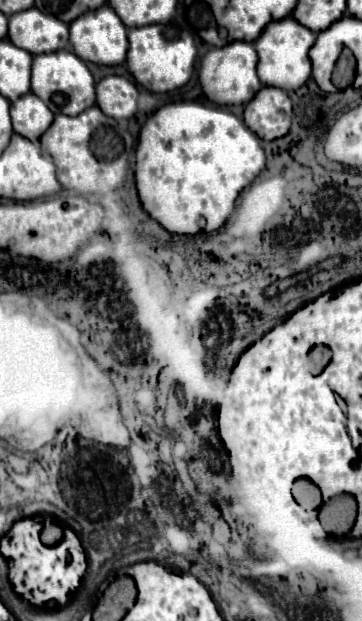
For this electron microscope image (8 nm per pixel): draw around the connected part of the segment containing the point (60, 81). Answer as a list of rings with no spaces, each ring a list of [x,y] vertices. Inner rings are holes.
[[[56,50],[48,54],[38,54],[32,60],[32,92],[52,108],[54,114],[66,114],[66,116],[78,116],[86,108],[96,104],[94,94],[94,78],[74,52],[70,50]]]

